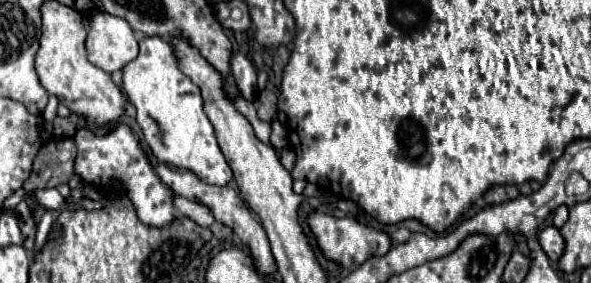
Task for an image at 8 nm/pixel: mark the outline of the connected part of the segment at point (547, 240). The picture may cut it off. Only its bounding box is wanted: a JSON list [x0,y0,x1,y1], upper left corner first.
[539,226,565,262]

